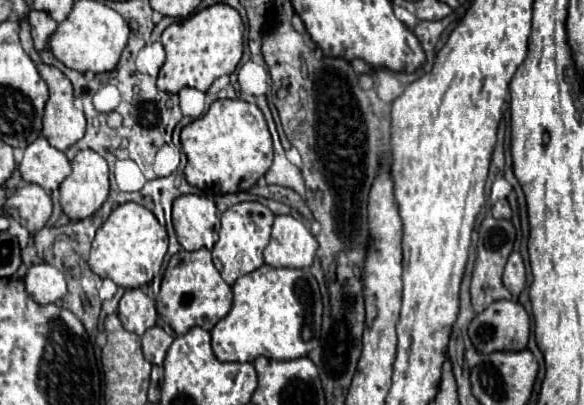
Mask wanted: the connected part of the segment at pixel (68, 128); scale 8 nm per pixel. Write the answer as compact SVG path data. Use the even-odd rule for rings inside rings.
M21 20L21 44L23 44L25 52L31 56L31 60L37 64L37 70L39 70L41 78L43 78L45 84L49 86L49 100L47 100L47 104L45 104L45 114L43 114L43 136L49 140L51 146L55 146L55 148L59 148L59 150L67 150L67 148L73 146L77 140L81 140L83 134L85 134L85 116L83 116L83 110L79 110L79 108L75 106L73 86L71 86L71 82L67 80L67 76L65 76L59 68L43 64L39 52L37 52L35 46L33 46L31 32L29 32L29 22L27 22L27 20Z

